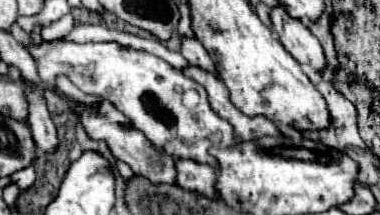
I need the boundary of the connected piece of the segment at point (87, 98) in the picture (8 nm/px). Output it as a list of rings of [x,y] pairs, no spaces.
[[[58,76],[58,78],[56,78],[56,84],[54,84],[50,90],[52,90],[56,96],[64,98],[64,100],[70,104],[72,112],[78,116],[82,128],[86,130],[86,134],[88,134],[92,140],[102,140],[102,142],[106,142],[108,148],[110,148],[110,152],[112,152],[118,160],[126,162],[126,164],[134,170],[134,174],[146,176],[146,178],[148,178],[150,182],[154,182],[154,184],[162,184],[162,182],[174,184],[174,182],[176,182],[174,158],[168,156],[164,150],[156,148],[140,130],[132,128],[130,120],[128,120],[112,102],[102,100],[100,96],[96,98],[96,96],[92,96],[92,94],[84,94],[78,86],[74,86],[74,84],[68,80],[68,76]]]

